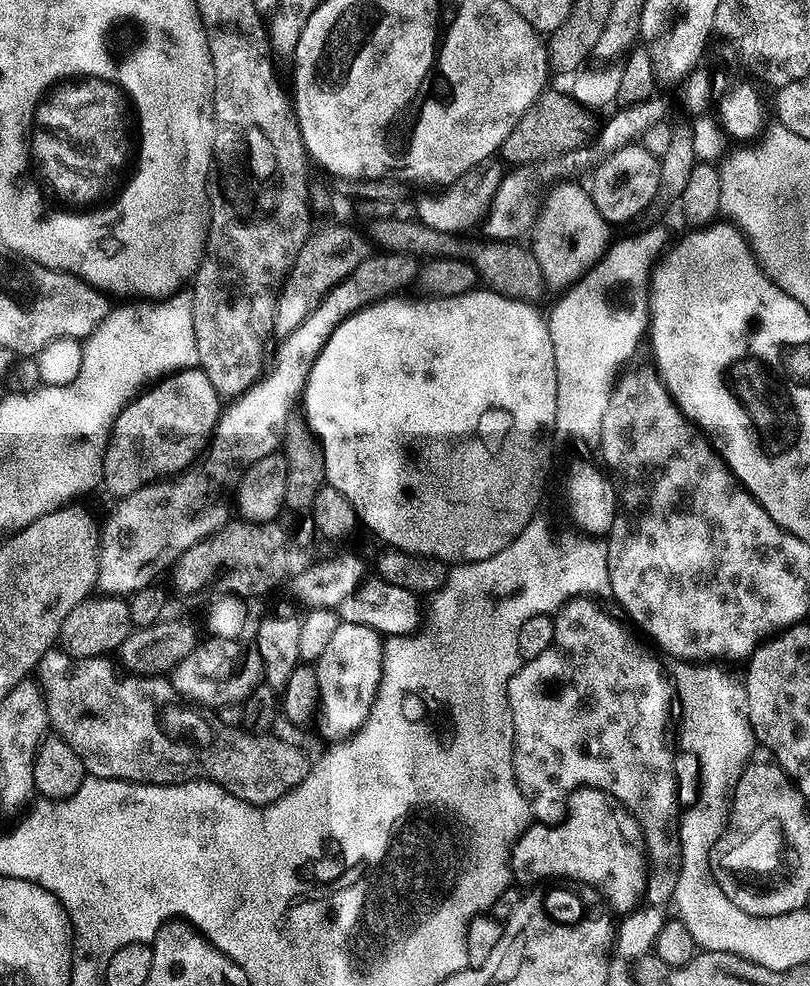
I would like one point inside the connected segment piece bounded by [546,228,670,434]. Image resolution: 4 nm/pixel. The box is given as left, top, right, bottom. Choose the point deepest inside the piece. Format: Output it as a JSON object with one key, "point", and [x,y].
{"point":[595,328]}

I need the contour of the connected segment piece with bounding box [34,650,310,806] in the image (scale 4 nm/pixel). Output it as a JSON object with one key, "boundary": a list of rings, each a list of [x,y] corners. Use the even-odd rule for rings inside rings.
{"boundary":[[[53,650],[42,654],[40,665],[37,666],[34,673],[40,693],[44,696],[51,731],[60,739],[65,740],[70,746],[70,750],[74,750],[74,754],[78,754],[87,775],[97,776],[99,780],[129,780],[131,784],[181,784],[187,780],[209,780],[225,788],[234,798],[238,798],[247,804],[259,804],[261,806],[273,804],[275,800],[282,798],[290,790],[294,790],[294,786],[298,786],[302,782],[302,778],[306,778],[310,767],[310,756],[307,756],[298,745],[291,744],[288,740],[279,740],[276,734],[249,732],[240,726],[221,724],[219,719],[216,718],[207,720],[200,713],[203,711],[197,710],[191,703],[185,702],[177,694],[171,679],[164,676],[134,676],[128,674],[123,677],[125,680],[119,680],[116,677],[116,672],[118,673],[117,665],[113,661],[112,665],[108,660],[111,659],[104,656],[87,656],[77,660],[75,656],[68,656],[62,650]]]}

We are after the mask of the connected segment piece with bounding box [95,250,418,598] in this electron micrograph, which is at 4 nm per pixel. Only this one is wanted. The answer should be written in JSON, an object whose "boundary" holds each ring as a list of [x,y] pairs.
{"boundary":[[[383,250],[377,251],[375,253],[377,256],[372,256],[372,254],[365,255],[362,262],[358,262],[358,266],[354,266],[354,270],[350,270],[350,274],[346,274],[346,278],[342,278],[342,282],[338,282],[338,286],[334,286],[326,294],[326,298],[322,298],[322,302],[318,307],[312,311],[306,318],[306,322],[302,322],[302,326],[298,326],[298,330],[291,332],[289,336],[283,337],[279,341],[280,345],[276,348],[276,365],[269,367],[267,372],[259,380],[257,380],[256,385],[253,388],[248,388],[247,391],[243,393],[240,397],[233,399],[232,404],[221,411],[218,422],[216,423],[216,429],[212,431],[212,439],[208,442],[208,447],[204,449],[202,453],[202,458],[197,459],[196,463],[192,465],[191,468],[180,473],[179,476],[175,478],[170,478],[165,482],[157,482],[154,484],[147,484],[142,486],[138,490],[134,490],[128,496],[121,496],[115,501],[116,505],[112,508],[112,513],[109,514],[105,520],[102,520],[102,527],[98,532],[98,547],[96,550],[96,583],[95,587],[97,589],[101,588],[99,591],[106,596],[119,596],[121,598],[127,598],[132,595],[133,592],[142,590],[143,588],[149,587],[153,583],[152,580],[164,567],[169,564],[169,566],[175,565],[180,559],[180,555],[186,550],[190,550],[190,546],[194,546],[199,540],[205,540],[211,532],[217,532],[222,525],[228,523],[230,519],[230,513],[228,513],[228,508],[230,512],[230,493],[235,489],[238,481],[240,481],[240,474],[244,469],[254,466],[254,462],[258,462],[262,458],[273,455],[283,445],[284,443],[284,431],[286,426],[289,424],[291,419],[291,408],[294,404],[294,400],[301,395],[301,392],[305,389],[308,383],[308,375],[310,370],[314,366],[314,362],[318,358],[318,354],[326,346],[326,342],[334,334],[334,330],[340,323],[346,318],[350,318],[356,312],[361,312],[364,308],[367,308],[370,304],[376,304],[379,300],[386,300],[395,297],[397,294],[403,290],[407,284],[411,285],[415,281],[418,275],[418,264],[415,259],[411,256],[407,256],[405,252],[386,252]]]}

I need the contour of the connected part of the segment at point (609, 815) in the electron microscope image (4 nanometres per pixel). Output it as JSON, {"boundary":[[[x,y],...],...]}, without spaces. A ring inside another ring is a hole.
{"boundary":[[[579,788],[568,798],[566,815],[558,824],[533,822],[516,840],[512,848],[512,880],[520,886],[536,886],[539,880],[560,882],[565,876],[580,884],[597,888],[608,899],[608,904],[619,914],[628,914],[641,903],[648,882],[648,864],[644,836],[638,822],[610,794],[597,788]]]}

